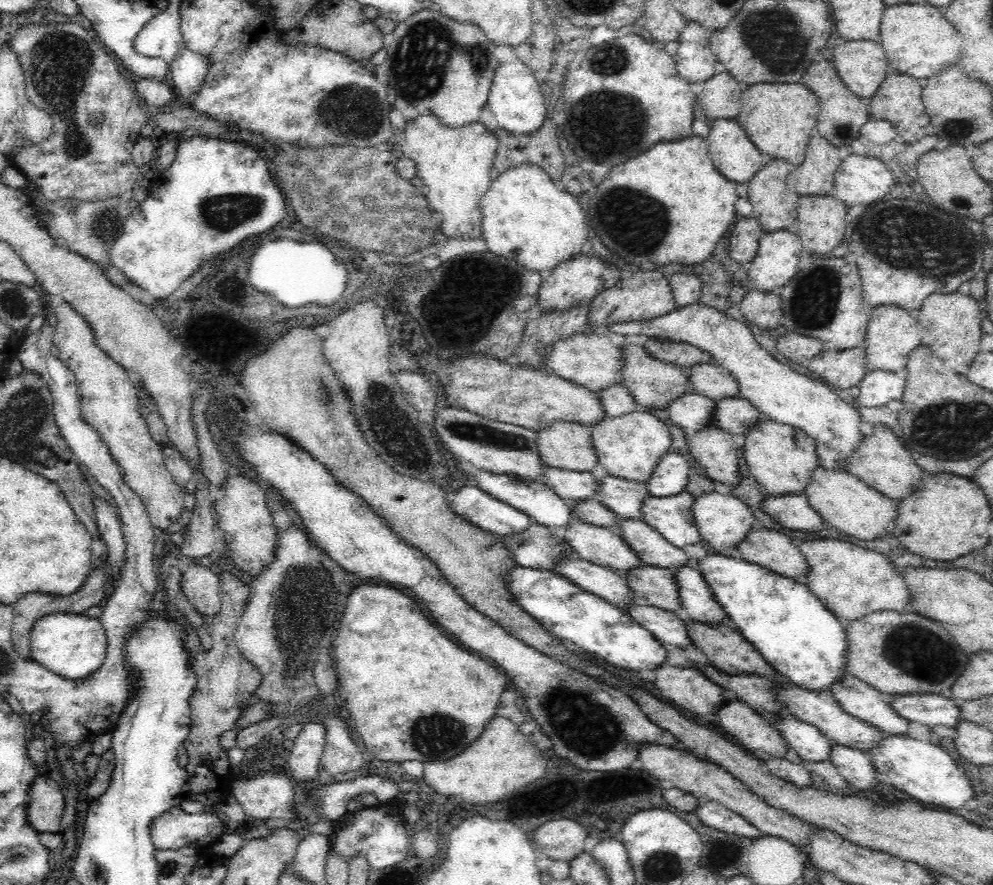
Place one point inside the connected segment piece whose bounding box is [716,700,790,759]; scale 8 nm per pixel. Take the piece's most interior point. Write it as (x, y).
(751, 732)

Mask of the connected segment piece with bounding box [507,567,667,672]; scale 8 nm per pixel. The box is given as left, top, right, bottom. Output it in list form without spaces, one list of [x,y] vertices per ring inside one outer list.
[[[516,567],[507,576],[507,589],[513,594],[518,604],[533,616],[544,628],[559,639],[570,640],[588,653],[597,654],[600,659],[628,670],[655,670],[666,663],[667,650],[655,636],[638,624],[628,612],[619,609],[607,600],[588,592],[565,576],[552,571],[536,570],[528,567]]]

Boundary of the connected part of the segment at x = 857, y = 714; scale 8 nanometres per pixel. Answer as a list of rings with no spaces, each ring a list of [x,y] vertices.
[[[849,673],[831,686],[831,693],[850,716],[876,726],[887,736],[908,736],[909,721],[892,708],[892,696]]]

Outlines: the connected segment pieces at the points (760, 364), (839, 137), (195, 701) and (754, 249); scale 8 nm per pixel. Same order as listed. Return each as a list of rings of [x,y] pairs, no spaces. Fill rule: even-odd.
[[[699,302],[656,318],[656,320],[616,323],[609,326],[609,332],[626,334],[631,340],[660,338],[687,342],[696,348],[709,352],[713,362],[723,366],[740,384],[743,398],[750,401],[762,417],[796,428],[810,438],[817,446],[820,466],[828,470],[846,471],[849,456],[857,451],[864,438],[860,431],[861,414],[857,405],[841,399],[838,391],[825,383],[818,383],[783,365],[782,359],[773,356],[754,339],[746,323],[727,318],[714,308]]]
[[[824,59],[818,64],[812,63],[804,73],[801,83],[818,97],[820,112],[817,116],[816,134],[828,139],[828,142],[838,148],[849,148],[854,140],[862,139],[861,126],[869,119],[868,103],[846,88],[836,72],[833,61]]]
[[[221,570],[217,575],[220,579],[222,601],[220,612],[213,616],[202,616],[202,625],[199,626],[199,629],[204,629],[206,634],[210,635],[210,647],[203,649],[198,627],[194,627],[191,621],[187,620],[188,616],[180,614],[173,620],[176,627],[182,629],[180,641],[186,651],[188,665],[196,675],[196,686],[188,696],[192,723],[188,737],[183,743],[188,754],[188,763],[184,769],[190,775],[192,788],[188,800],[199,802],[206,811],[219,813],[218,807],[230,796],[234,784],[229,752],[221,746],[220,739],[225,732],[238,729],[236,721],[244,716],[243,708],[260,686],[263,676],[242,656],[234,642],[234,630],[244,614],[250,588],[230,570]]]
[[[747,216],[734,224],[728,238],[728,254],[736,264],[752,263],[758,254],[760,238],[763,238],[765,231],[760,223],[752,217]]]

